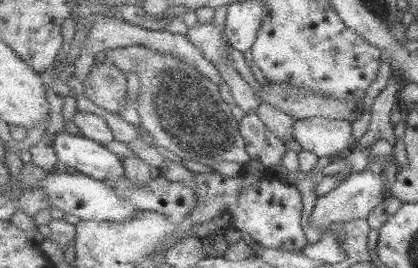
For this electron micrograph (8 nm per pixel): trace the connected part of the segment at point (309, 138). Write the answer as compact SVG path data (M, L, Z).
M297 119L294 136L302 149L317 154L325 163L341 150L355 146L351 124L352 120L347 119Z

